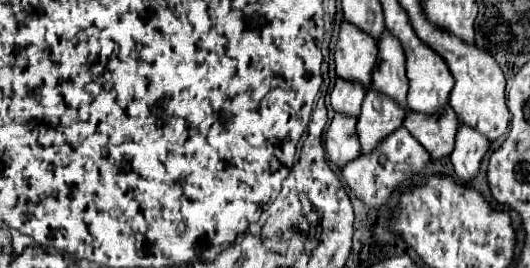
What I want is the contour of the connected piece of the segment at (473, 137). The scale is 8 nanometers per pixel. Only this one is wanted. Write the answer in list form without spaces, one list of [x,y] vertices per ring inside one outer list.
[[[459,126],[455,138],[455,150],[451,154],[455,178],[465,184],[473,182],[487,150],[489,150],[487,138],[481,138],[481,134],[477,134],[475,130]]]

